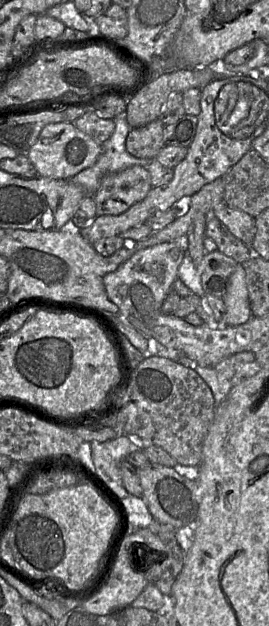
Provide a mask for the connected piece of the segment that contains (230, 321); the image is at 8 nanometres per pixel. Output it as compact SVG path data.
M237 263L236 269L228 280L226 293L222 300L226 309L224 325L231 327L242 325L253 317L242 264Z

